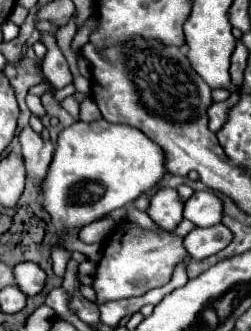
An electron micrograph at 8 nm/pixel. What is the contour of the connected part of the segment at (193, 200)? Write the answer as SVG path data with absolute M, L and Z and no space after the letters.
M196 191L184 203L184 219L196 227L212 227L222 219L222 201L212 191Z

